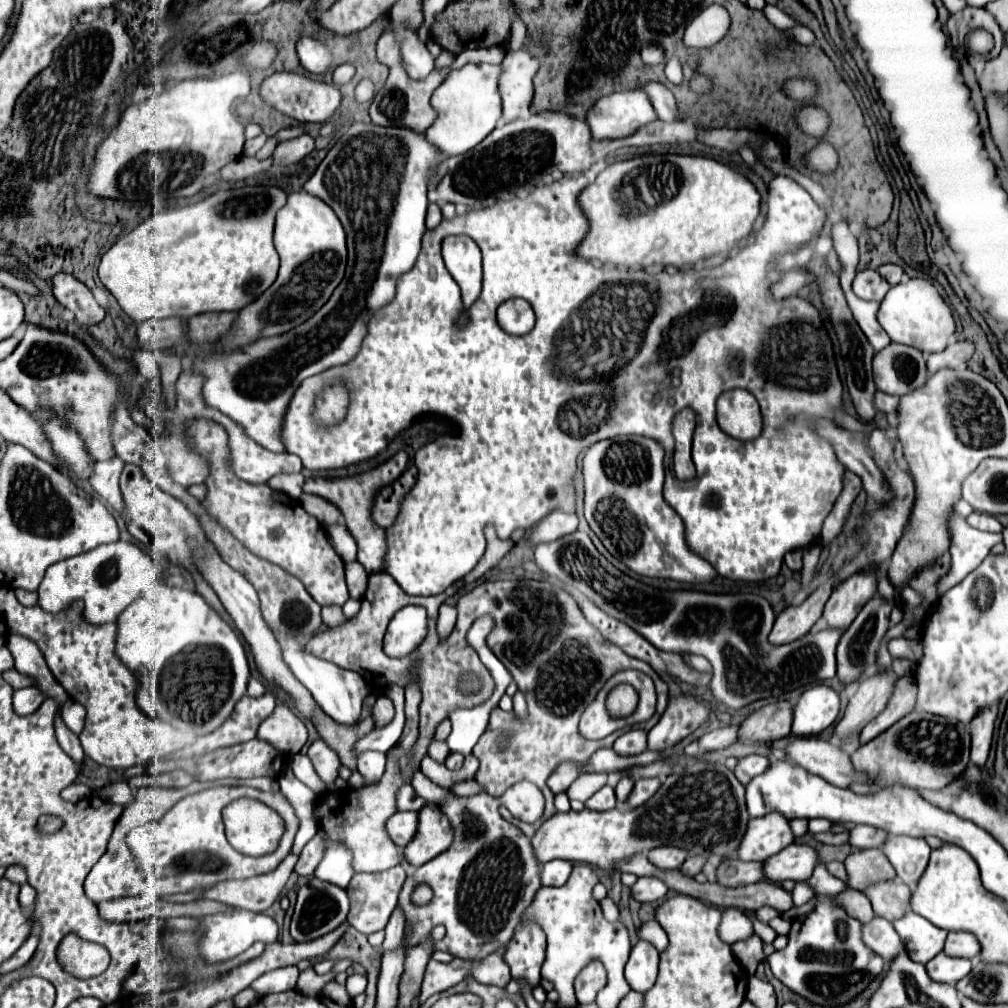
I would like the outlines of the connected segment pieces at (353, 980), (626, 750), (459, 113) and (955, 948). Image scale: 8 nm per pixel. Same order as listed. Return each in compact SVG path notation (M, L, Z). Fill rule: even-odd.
M350 975L348 981L346 981L346 989L348 989L348 995L352 995L352 997L364 993L366 977L364 975Z
M636 729L636 731L628 731L622 737L616 739L614 747L612 747L618 755L622 757L630 757L630 755L640 755L642 751L646 751L646 733Z
M464 65L452 69L444 83L432 95L432 107L438 109L436 121L426 131L430 143L434 143L446 157L454 157L476 147L502 119L502 99L498 95L498 79L502 65Z
M948 933L946 943L944 943L944 953L948 953L950 957L966 957L972 959L980 953L980 945L976 941L974 935L970 933Z

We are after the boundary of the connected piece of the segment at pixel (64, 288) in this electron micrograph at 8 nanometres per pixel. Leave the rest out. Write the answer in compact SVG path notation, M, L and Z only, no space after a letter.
M58 273L52 279L52 287L54 287L52 289L54 297L76 315L78 323L90 327L90 325L98 325L104 319L104 309L98 305L92 291L78 279L66 273Z

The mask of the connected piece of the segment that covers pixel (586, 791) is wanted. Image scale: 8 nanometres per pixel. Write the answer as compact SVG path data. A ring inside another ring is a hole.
M584 773L584 775L580 775L580 777L568 787L566 793L568 793L570 799L586 801L586 799L590 799L606 781L608 781L608 775L606 775L606 773Z

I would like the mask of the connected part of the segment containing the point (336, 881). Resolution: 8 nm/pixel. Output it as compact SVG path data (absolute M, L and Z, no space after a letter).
M328 843L326 857L318 865L316 877L338 887L348 887L352 875L354 871L350 867L350 853L339 843Z

